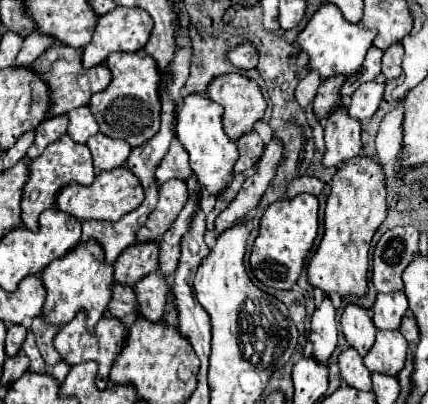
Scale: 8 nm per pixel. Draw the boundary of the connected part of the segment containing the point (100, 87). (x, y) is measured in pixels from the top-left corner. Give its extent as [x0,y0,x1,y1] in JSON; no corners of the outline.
[30,45,112,117]

